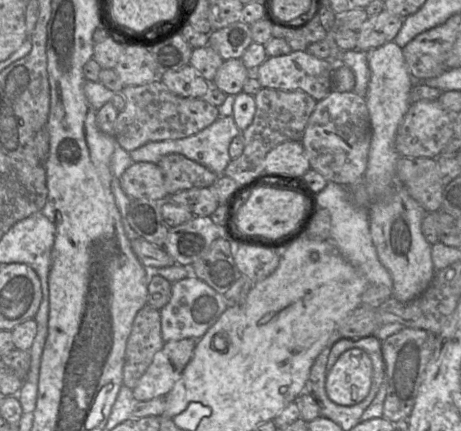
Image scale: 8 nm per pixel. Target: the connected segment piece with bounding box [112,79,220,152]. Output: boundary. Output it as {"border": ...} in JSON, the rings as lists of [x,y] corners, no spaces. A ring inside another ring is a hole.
{"border":[[[156,79],[139,86],[125,86],[121,93],[125,107],[119,112],[113,128],[116,142],[130,152],[144,144],[184,138],[211,125],[220,115],[218,107],[200,98],[178,96]]]}

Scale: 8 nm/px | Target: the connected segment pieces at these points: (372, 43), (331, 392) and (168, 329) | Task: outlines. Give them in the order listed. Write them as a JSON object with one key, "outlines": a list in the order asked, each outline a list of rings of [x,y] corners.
{"outlines":[[[[385,10],[368,18],[357,31],[356,49],[367,53],[393,41],[402,27],[403,20]]],[[[359,348],[349,349],[327,372],[326,393],[338,405],[356,405],[368,395],[372,375],[373,364],[369,355]]],[[[194,275],[172,283],[171,288],[171,299],[160,310],[161,332],[165,343],[187,338],[200,339],[230,306],[224,296]]]]}

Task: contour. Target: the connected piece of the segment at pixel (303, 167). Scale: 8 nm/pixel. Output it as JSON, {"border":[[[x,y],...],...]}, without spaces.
{"border":[[[288,140],[269,151],[264,160],[264,170],[258,175],[272,174],[298,179],[310,169],[301,140]]]}

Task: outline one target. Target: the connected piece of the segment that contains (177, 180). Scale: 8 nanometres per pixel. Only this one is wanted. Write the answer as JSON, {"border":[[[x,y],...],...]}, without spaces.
{"border":[[[168,154],[157,163],[169,196],[183,190],[212,186],[219,176],[181,154]]]}

